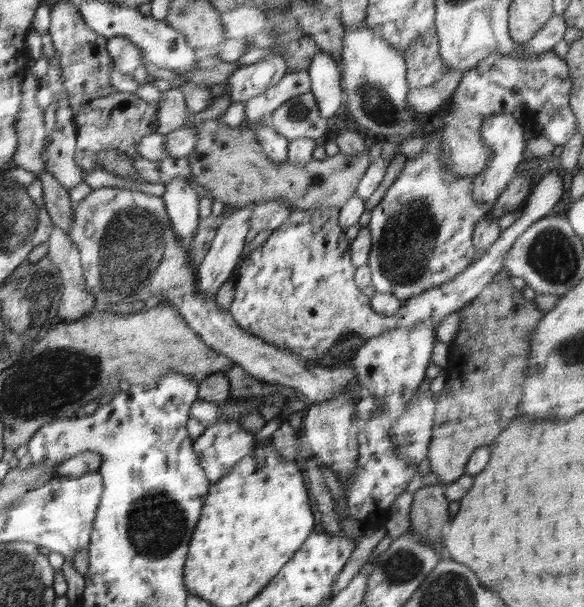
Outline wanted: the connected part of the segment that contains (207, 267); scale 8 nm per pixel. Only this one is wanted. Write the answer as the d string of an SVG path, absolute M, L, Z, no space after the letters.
M245 204L243 208L235 209L228 218L224 219L222 224L216 230L216 235L212 240L211 246L207 254L203 257L201 264L196 268L197 272L197 288L205 298L215 298L217 290L231 276L238 266L238 261L242 255L245 239L249 232L249 219L251 213L255 209L256 204Z

